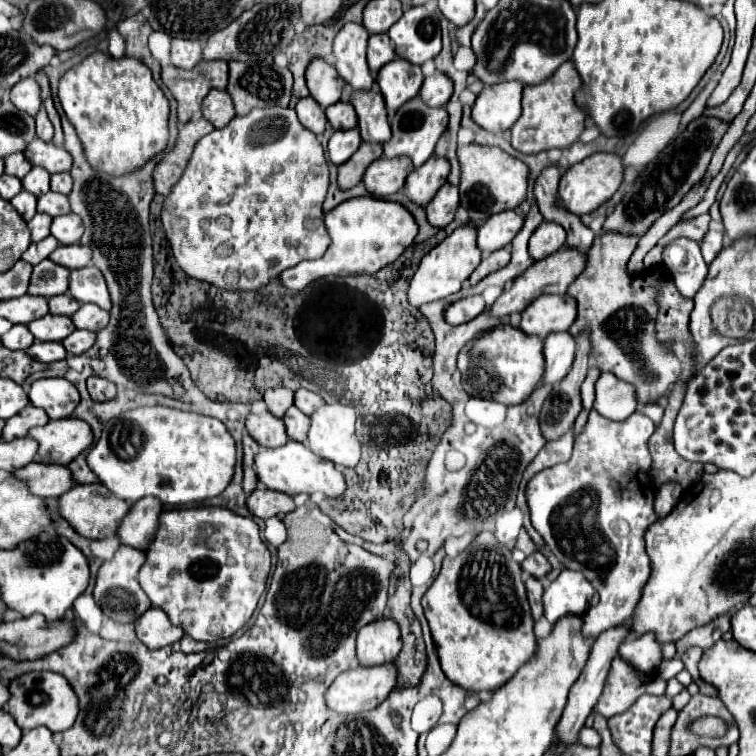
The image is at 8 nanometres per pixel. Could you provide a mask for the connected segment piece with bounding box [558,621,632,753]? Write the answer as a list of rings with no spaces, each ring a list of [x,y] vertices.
[[[630,621],[624,623],[624,625],[618,625],[618,627],[612,627],[604,633],[600,633],[590,649],[590,655],[588,655],[588,661],[584,665],[584,671],[580,673],[576,685],[572,685],[570,689],[570,695],[568,695],[568,703],[566,703],[566,709],[562,713],[562,719],[558,723],[558,741],[560,741],[560,747],[558,747],[558,753],[562,753],[564,745],[570,745],[570,743],[576,743],[578,741],[578,731],[584,727],[584,721],[586,717],[592,713],[592,707],[596,705],[602,689],[604,689],[604,681],[608,677],[608,671],[610,671],[610,663],[612,659],[618,655],[618,647],[620,643],[624,643],[628,637],[630,637]]]

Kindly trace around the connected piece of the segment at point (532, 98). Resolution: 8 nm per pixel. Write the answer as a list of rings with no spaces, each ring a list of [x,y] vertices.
[[[566,61],[558,67],[552,79],[546,79],[538,85],[526,85],[522,95],[522,115],[512,127],[512,147],[520,153],[536,155],[548,149],[564,149],[578,141],[580,133],[584,131],[586,113],[576,103],[574,95],[582,89],[582,79],[572,61]]]

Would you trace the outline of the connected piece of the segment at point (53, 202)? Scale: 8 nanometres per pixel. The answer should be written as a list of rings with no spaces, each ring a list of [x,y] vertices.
[[[46,193],[38,199],[38,213],[46,213],[50,217],[56,217],[56,215],[66,215],[70,213],[70,203],[68,203],[68,197],[66,195],[60,195],[60,193]]]

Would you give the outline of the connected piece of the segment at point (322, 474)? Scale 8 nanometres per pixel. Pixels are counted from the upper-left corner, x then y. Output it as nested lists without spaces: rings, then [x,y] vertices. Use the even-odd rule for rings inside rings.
[[[288,441],[286,445],[276,447],[276,449],[260,449],[254,461],[254,469],[256,469],[258,479],[268,489],[282,491],[288,495],[322,493],[324,497],[340,497],[340,493],[346,491],[344,475],[334,467],[334,463],[314,455],[304,443],[298,443],[298,441]]]

